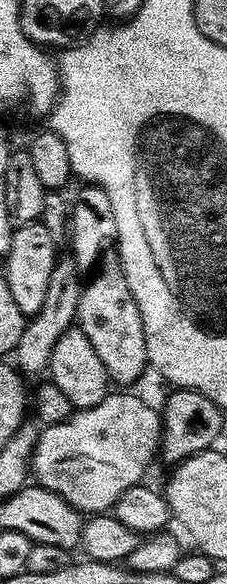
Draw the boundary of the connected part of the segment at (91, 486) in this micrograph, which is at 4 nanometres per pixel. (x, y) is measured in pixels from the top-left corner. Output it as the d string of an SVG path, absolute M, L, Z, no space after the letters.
M111 392L99 404L86 410L74 409L73 415L63 424L44 427L38 433L33 449L32 477L36 485L47 488L63 500L67 500L86 515L92 516L108 511L127 492L127 488L138 485L145 469L158 457L161 445L161 416L158 407L148 406L133 392Z

